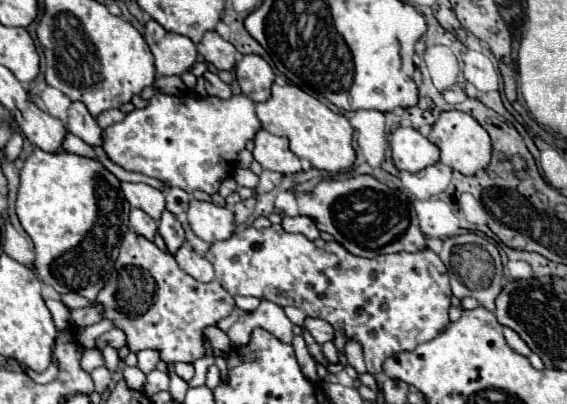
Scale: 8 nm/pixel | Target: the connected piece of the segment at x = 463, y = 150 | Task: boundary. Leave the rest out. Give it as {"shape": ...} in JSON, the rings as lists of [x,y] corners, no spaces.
{"shape":[[[443,111],[431,127],[429,141],[439,147],[439,161],[463,175],[475,175],[479,169],[485,169],[491,161],[491,139],[487,137],[487,131],[463,111]]]}

